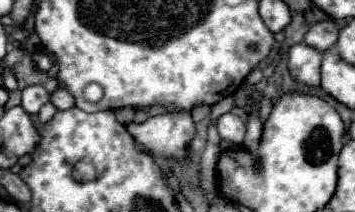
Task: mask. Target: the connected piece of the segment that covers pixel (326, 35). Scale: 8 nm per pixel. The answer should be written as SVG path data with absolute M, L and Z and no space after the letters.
M327 20L311 26L311 30L305 34L305 44L319 52L327 52L329 48L335 46L337 36L339 36L339 28L335 26L335 22Z

